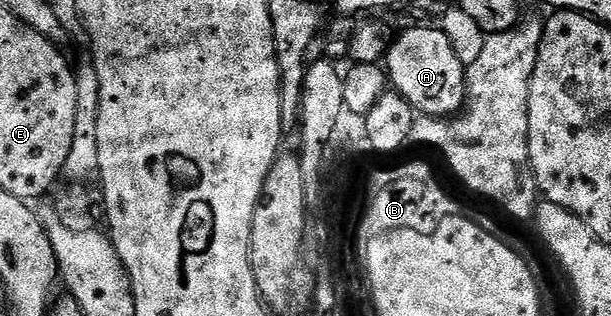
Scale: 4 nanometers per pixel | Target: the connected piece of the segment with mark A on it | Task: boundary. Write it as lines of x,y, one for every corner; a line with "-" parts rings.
407,29
399,38
390,42
385,56
385,72
394,92
402,95
413,109
417,105
449,105
449,99
457,98
455,90
465,83
465,66
459,62
451,46
451,40
442,31
431,29

